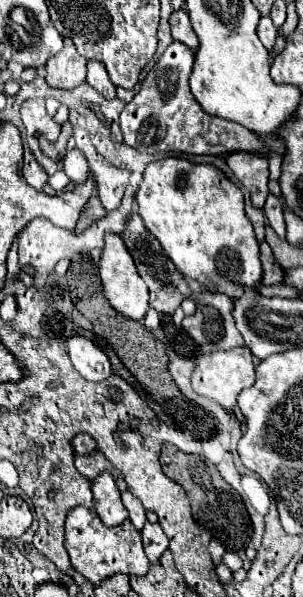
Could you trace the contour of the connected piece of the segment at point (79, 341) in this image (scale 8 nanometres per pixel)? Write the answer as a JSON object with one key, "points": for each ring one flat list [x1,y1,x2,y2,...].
{"points":[[75,335,67,341,67,353,73,361,73,367,87,381,103,381,111,375,109,357,87,337]]}

